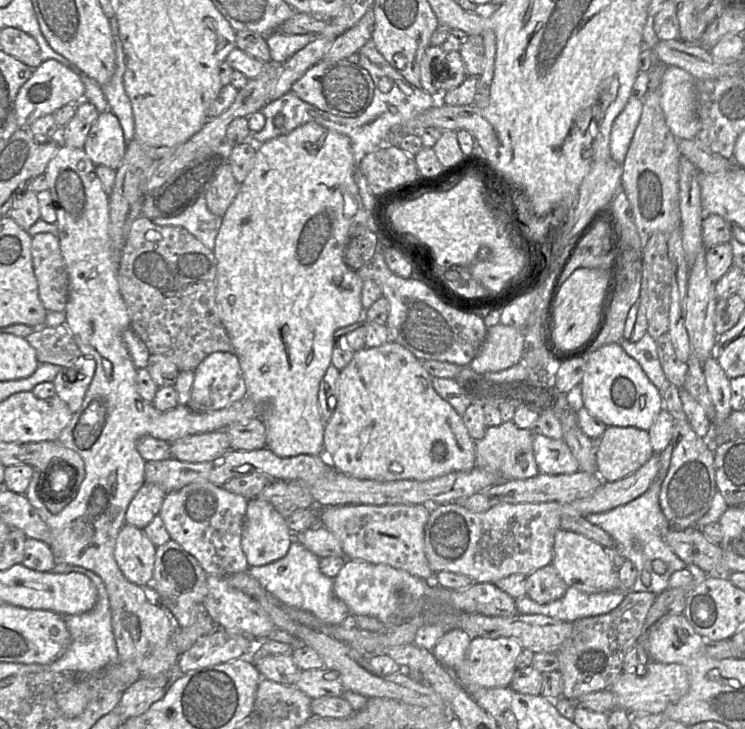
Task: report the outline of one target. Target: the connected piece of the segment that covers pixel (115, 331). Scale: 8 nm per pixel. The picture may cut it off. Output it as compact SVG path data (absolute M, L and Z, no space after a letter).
M60 143L57 153L49 161L45 171L57 215L56 224L60 249L69 277L69 298L65 310L65 325L72 333L81 355L95 361L94 377L83 403L73 413L72 419L56 440L59 444L76 452L81 457L84 464L84 479L79 485L74 499L58 513L52 513L48 509L48 501L52 500L53 503L57 503L65 497L52 496L54 490L50 491L48 488L51 477L48 479L47 484L45 481L42 482L40 471L33 471L24 495L50 530L51 543L49 547L56 564L65 563L79 566L101 578L109 599L111 626L118 661L133 662L139 670L140 678L157 678L176 669L180 653L171 645L171 638L178 627L167 610L162 605L154 602L153 590L127 580L114 558L116 537L125 524L127 507L139 488L144 484L145 460L138 453L136 442L142 436L151 436L171 443L188 435L225 430L233 423L254 418L261 419L261 407L248 396L245 396L229 406L215 411L197 412L186 405L177 405L171 410L159 411L137 392L136 378L138 369L135 367L123 341L124 332L131 329L131 319L119 289L119 255L113 247L109 235L109 195L104 191L95 167L83 148L71 148Z

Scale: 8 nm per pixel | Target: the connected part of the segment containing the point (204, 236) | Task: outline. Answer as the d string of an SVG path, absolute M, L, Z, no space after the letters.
M201 196L180 215L152 221L158 226L182 227L213 251L222 217L213 214L207 207L205 196Z

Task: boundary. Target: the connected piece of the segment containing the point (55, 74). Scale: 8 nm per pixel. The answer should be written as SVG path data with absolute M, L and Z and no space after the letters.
M55 59L43 61L19 89L15 99L15 114L19 128L29 126L39 117L53 114L66 104L78 104L84 99L85 86L80 76Z

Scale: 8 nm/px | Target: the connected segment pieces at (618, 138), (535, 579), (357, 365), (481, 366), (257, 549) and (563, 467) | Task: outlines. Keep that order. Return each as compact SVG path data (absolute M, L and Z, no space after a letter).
M632 95L615 118L610 133L610 154L613 160L623 165L631 140L643 111L643 100Z
M551 563L526 576L526 596L539 604L560 599L567 588Z
M389 340L385 344L362 349L354 352L349 364L340 371L336 383L337 404L330 420L325 424L323 434L323 456L336 470L360 480L397 481L417 480L426 481L454 471L469 471L475 467L475 441L470 437L462 417L432 386L432 376L425 370L422 362L409 350L400 344Z
M498 323L487 328L481 349L469 367L482 375L510 368L522 360L523 345L521 328Z
M254 497L248 500L243 521L241 548L249 567L262 566L284 557L294 540L285 518L267 501Z
M533 431L532 446L539 472L557 475L579 470L577 460L563 439L552 439Z

